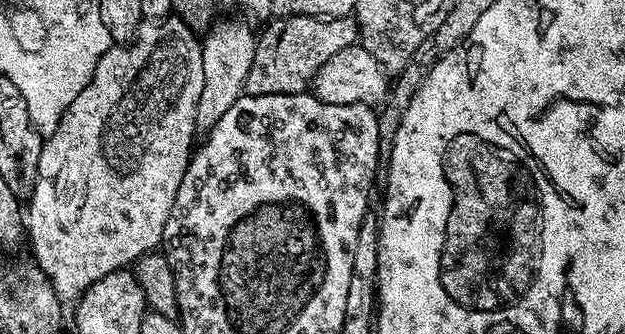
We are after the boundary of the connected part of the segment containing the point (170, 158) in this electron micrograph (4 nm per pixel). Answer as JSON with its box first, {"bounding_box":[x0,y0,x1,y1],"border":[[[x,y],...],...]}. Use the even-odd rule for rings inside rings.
{"bounding_box":[26,16,202,304],"border":[[[169,16],[159,20],[144,20],[141,21],[140,27],[136,29],[136,33],[131,42],[127,44],[113,44],[108,51],[102,56],[102,60],[98,60],[98,68],[94,68],[94,76],[90,80],[90,84],[86,84],[86,88],[82,88],[82,92],[78,92],[78,96],[74,96],[74,104],[70,104],[70,108],[66,108],[66,112],[62,116],[62,120],[58,124],[58,128],[53,134],[47,135],[46,141],[40,148],[40,159],[38,160],[38,168],[36,169],[36,183],[30,192],[32,198],[26,202],[26,238],[30,243],[32,241],[32,254],[31,257],[34,262],[40,266],[42,272],[46,274],[50,284],[53,285],[54,292],[64,304],[72,304],[79,299],[80,295],[85,290],[89,290],[92,285],[98,280],[102,280],[102,276],[106,276],[115,270],[123,270],[131,267],[139,260],[143,254],[151,254],[163,243],[164,229],[166,228],[166,220],[170,216],[170,212],[174,208],[174,196],[178,196],[178,184],[182,184],[182,176],[188,167],[188,160],[192,156],[194,149],[194,141],[192,137],[198,134],[196,129],[196,113],[198,112],[198,96],[202,96],[202,42],[198,37],[197,31],[191,30],[190,27],[183,21],[183,19]]]}

